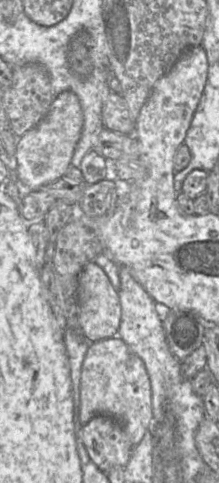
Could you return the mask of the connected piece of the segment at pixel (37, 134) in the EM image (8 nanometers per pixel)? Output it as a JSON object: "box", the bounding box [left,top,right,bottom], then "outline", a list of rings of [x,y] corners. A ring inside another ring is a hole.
{"box":[16,91,83,191],"outline":[[[63,91],[54,97],[47,114],[16,142],[16,174],[24,191],[54,182],[66,173],[83,127],[83,112],[77,95]]]}

